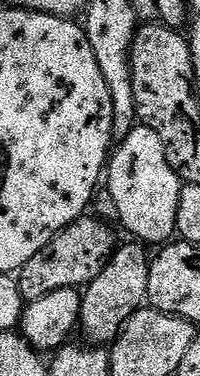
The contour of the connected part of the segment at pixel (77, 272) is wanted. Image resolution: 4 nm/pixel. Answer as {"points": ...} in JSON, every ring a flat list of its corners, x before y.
{"points":[[90,216,76,219,68,228,61,230,44,249,36,252,28,264,17,271,18,290,27,303,40,300,40,296,48,296,48,292,56,292,60,288,85,288,105,268,106,261,114,255,116,241,114,234,106,226,97,226]]}

